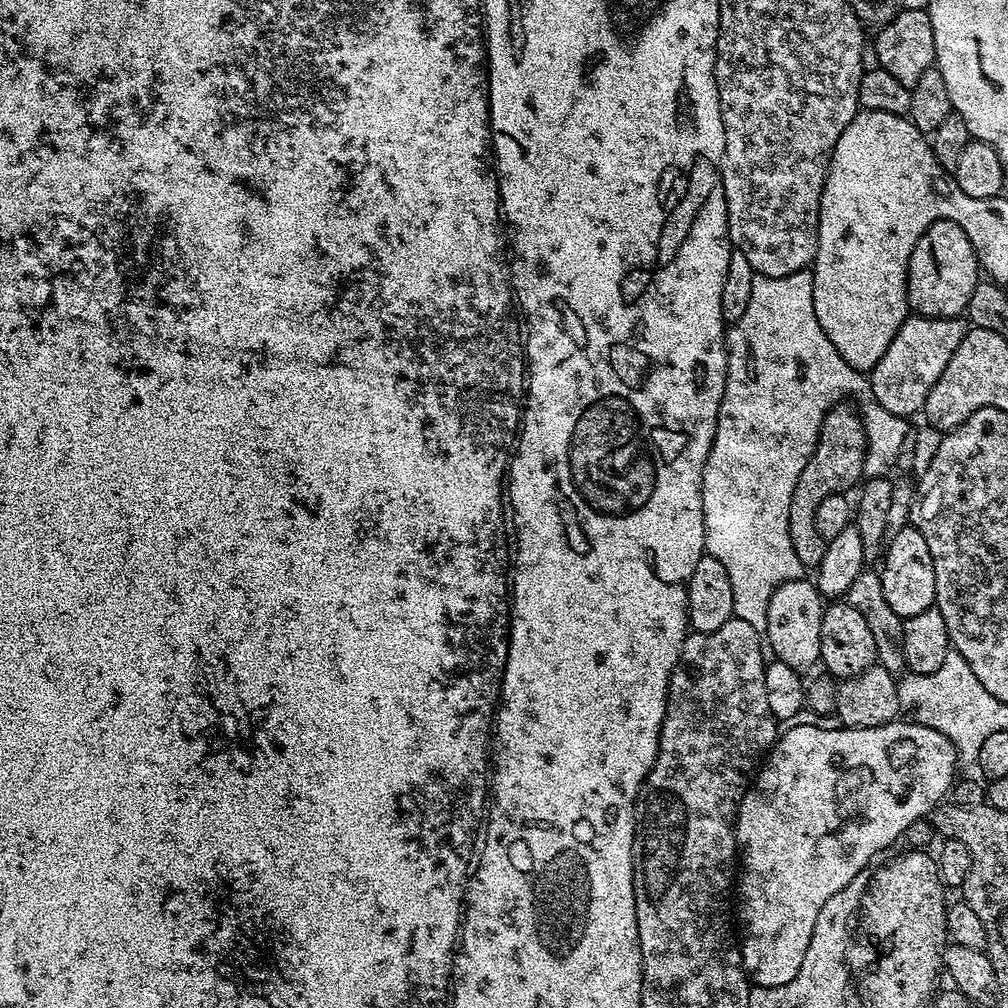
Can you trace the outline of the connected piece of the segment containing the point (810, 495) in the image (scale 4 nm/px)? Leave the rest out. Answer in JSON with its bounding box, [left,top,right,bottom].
[790,402,868,570]

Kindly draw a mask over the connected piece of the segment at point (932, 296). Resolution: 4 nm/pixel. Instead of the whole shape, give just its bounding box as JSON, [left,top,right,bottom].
[908,220,982,320]

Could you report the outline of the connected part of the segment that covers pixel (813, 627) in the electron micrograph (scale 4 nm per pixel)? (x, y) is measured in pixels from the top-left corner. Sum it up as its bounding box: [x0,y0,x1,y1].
[763,579,825,674]

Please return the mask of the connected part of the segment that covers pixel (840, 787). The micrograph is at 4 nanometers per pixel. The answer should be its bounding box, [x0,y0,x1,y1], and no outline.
[736,718,958,988]

